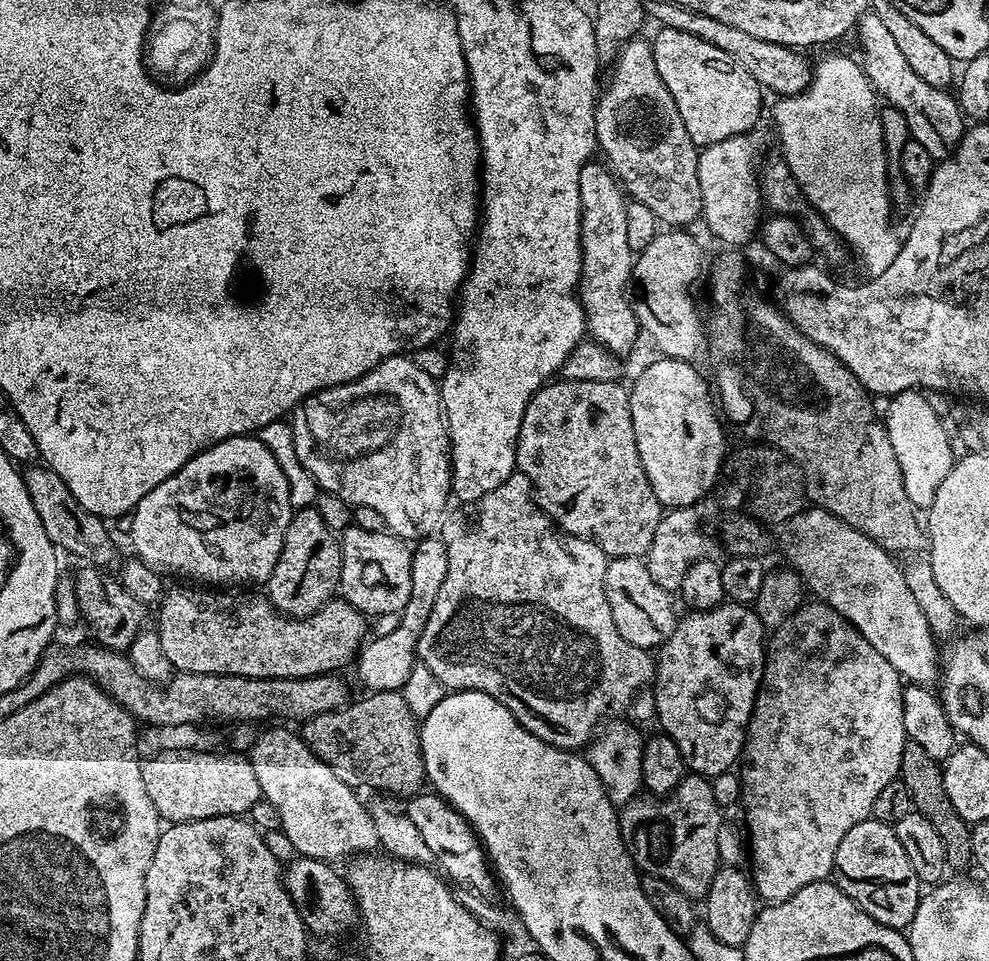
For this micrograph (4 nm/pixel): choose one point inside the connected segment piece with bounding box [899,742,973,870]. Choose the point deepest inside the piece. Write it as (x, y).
(924, 776)

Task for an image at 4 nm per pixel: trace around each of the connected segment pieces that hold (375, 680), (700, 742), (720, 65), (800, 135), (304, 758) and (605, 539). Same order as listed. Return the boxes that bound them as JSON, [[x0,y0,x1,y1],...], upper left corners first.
[[354,538,447,693],[654,602,766,778],[651,28,762,149],[772,56,902,278],[250,728,379,861],[516,378,662,558]]

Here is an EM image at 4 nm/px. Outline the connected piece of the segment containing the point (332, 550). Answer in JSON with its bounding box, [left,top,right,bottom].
[266,507,340,616]

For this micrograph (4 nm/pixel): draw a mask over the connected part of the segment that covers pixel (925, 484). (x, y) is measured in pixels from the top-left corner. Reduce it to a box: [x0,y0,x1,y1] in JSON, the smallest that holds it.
[884,389,956,510]

